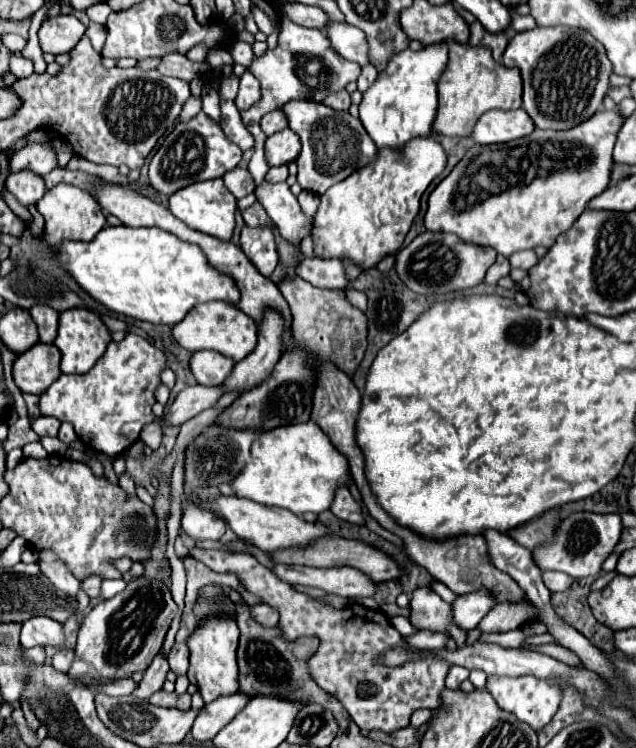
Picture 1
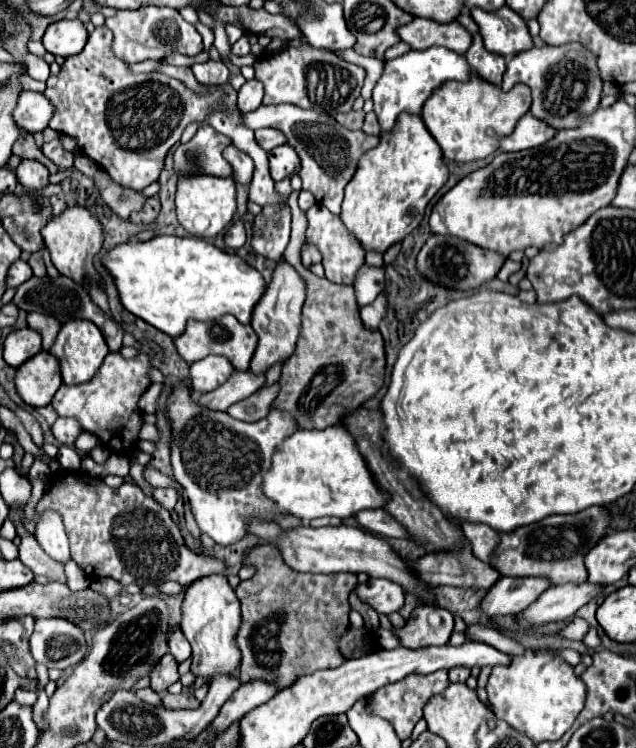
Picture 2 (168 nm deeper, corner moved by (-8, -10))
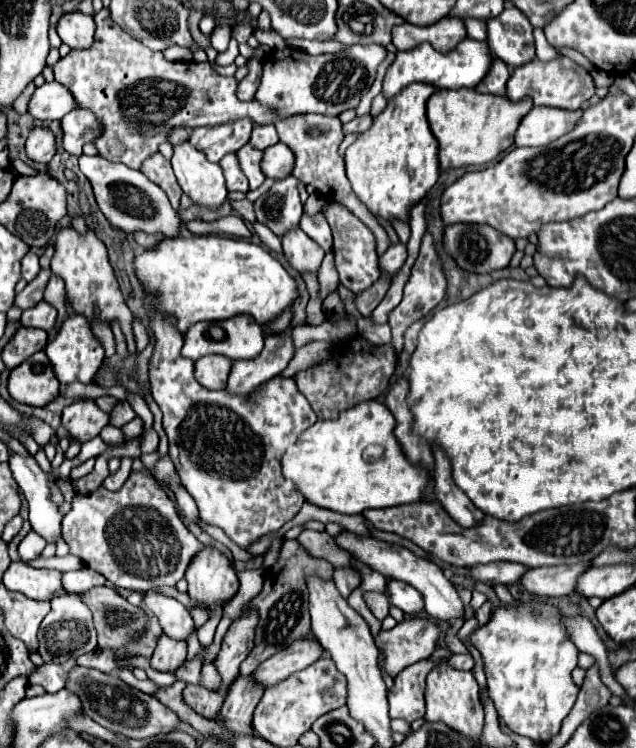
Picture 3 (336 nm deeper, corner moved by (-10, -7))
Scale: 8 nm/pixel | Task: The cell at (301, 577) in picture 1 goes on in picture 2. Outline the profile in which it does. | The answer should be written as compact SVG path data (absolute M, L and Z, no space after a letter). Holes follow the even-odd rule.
M368 579L366 583L356 585L356 593L364 603L372 605L378 613L384 615L400 611L406 597L406 591L388 579Z

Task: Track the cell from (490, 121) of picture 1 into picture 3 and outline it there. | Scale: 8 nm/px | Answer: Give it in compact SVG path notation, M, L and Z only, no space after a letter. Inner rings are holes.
M532 108L516 130L516 146L546 146L564 136L582 116L578 112L562 112L554 108Z

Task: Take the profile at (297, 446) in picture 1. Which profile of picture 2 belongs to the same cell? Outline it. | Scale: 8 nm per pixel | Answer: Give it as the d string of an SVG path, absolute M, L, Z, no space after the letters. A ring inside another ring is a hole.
M342 423L290 435L274 451L272 467L262 485L264 493L276 501L282 511L302 521L324 515L348 519L356 511L384 507L384 491L372 483L372 475L368 475L368 467L364 467L364 459L360 459L360 451L356 451L356 439L348 435Z

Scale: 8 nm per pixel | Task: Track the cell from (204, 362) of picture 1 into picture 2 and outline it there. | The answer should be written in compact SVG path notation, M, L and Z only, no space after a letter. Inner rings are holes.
M208 355L208 357L190 365L192 389L198 391L198 393L214 391L232 375L232 371L234 371L234 367L226 357Z

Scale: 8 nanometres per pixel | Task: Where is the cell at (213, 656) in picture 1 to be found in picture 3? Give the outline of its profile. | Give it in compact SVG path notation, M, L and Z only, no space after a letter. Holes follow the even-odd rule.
M206 546L194 556L194 564L186 570L186 582L190 600L206 610L216 604L224 606L238 592L238 578L230 560L214 546Z

